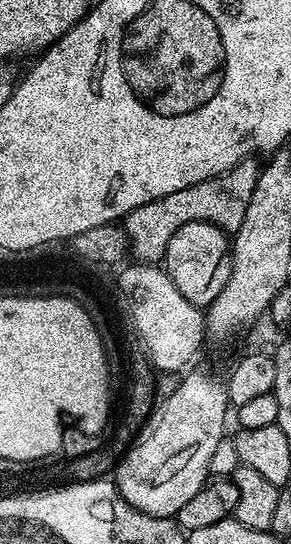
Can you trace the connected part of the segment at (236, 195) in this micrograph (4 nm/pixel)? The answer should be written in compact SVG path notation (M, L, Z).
M256 159L239 161L234 168L227 169L217 177L202 179L202 183L182 187L182 191L174 191L174 195L162 195L162 199L154 199L150 203L142 203L142 207L134 207L134 211L128 213L134 217L123 218L122 228L130 229L132 225L176 230L178 223L182 221L185 223L205 221L216 225L223 233L234 235L238 227L242 227L242 218L245 217L246 207L250 204L250 195L254 195L254 187L258 183L261 168L261 162Z

